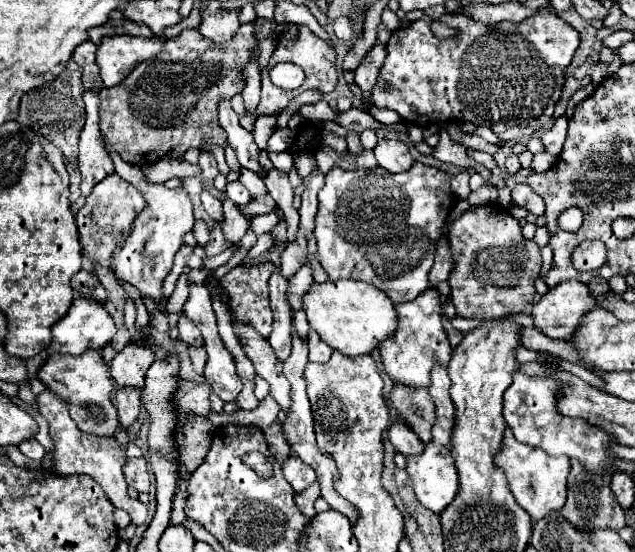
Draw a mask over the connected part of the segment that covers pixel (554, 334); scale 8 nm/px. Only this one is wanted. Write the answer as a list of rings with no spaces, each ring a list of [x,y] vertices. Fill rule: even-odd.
[[[568,280],[548,290],[534,306],[532,316],[536,328],[550,338],[564,338],[576,334],[582,318],[596,306],[596,298],[590,294],[588,284]]]

